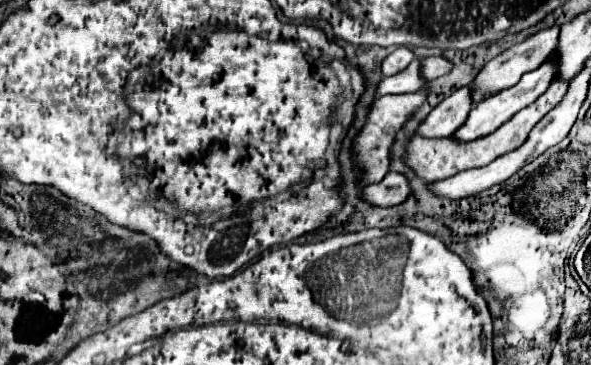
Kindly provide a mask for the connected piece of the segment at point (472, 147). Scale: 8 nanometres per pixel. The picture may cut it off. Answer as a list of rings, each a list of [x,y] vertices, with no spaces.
[[[553,82],[551,84],[551,90],[547,90],[547,94],[541,94],[531,106],[519,110],[511,120],[507,120],[501,128],[497,128],[495,132],[487,134],[485,138],[479,138],[475,142],[455,142],[453,138],[435,138],[435,140],[429,140],[429,138],[421,138],[421,136],[415,136],[415,138],[409,138],[409,144],[407,144],[407,150],[405,150],[405,164],[415,172],[415,176],[427,180],[427,182],[435,182],[435,180],[443,180],[443,178],[449,178],[451,174],[457,174],[461,170],[469,170],[469,168],[481,168],[481,166],[487,166],[489,162],[493,162],[495,158],[519,148],[531,128],[551,110],[555,108],[561,98],[565,96],[567,92],[567,84],[565,82]]]

